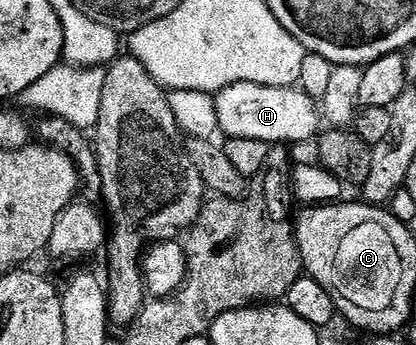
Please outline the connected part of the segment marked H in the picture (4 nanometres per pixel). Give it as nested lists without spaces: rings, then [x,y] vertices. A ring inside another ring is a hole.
[[[235,82],[219,91],[214,98],[216,124],[223,137],[249,138],[269,144],[291,144],[315,139],[322,126],[318,106],[303,90],[290,86],[263,86],[253,82]]]

